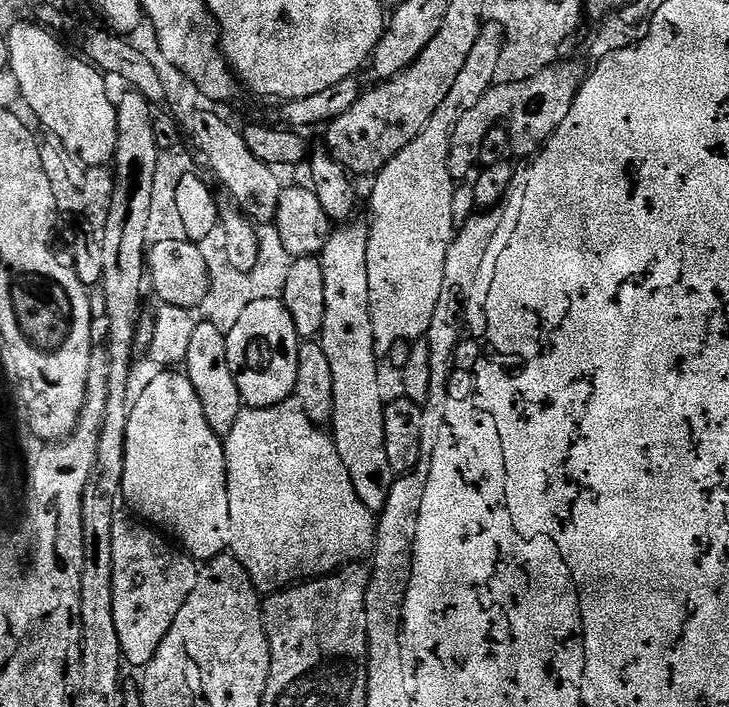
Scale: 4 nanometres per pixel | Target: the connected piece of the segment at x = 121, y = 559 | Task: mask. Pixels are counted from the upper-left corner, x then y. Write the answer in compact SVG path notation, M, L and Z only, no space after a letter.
M118 514L114 518L112 531L112 597L116 607L116 629L123 659L127 663L129 660L132 664L147 666L166 638L175 616L199 582L201 569L197 561L184 548L173 543L163 531L140 518L128 516Z

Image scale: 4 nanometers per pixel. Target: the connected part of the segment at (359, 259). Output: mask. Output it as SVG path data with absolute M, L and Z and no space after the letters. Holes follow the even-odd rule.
M336 230L327 240L322 252L324 276L326 279L336 276L336 280L340 280L340 288L336 288L340 296L325 296L325 320L318 340L329 358L330 371L333 374L333 411L330 420L339 428L334 432L336 449L346 462L346 470L350 470L350 478L354 482L354 490L358 490L358 498L372 513L379 514L384 511L392 484L398 476L392 471L390 458L387 456L386 434L390 429L385 424L386 397L384 398L384 392L380 389L380 364L376 361L378 353L372 325L372 293L364 296L364 265L368 263L368 245L364 243L364 235L367 233ZM348 276L356 276L356 284L360 284L360 288L352 288L356 296L344 296L344 292L348 292L348 288L344 288L344 284L348 284Z

